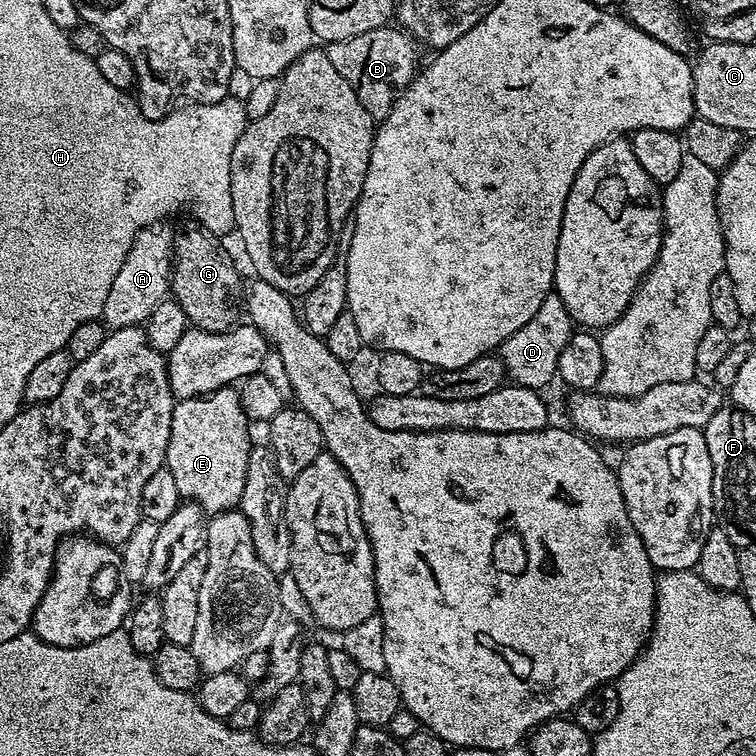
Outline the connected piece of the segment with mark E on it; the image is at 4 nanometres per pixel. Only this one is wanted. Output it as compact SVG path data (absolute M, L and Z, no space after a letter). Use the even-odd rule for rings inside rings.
M232 386L219 388L205 396L176 400L173 403L170 440L164 459L170 474L174 474L174 483L185 501L197 504L205 514L227 512L239 505L246 481L247 456L250 449L248 427L250 421L240 405L240 393Z

